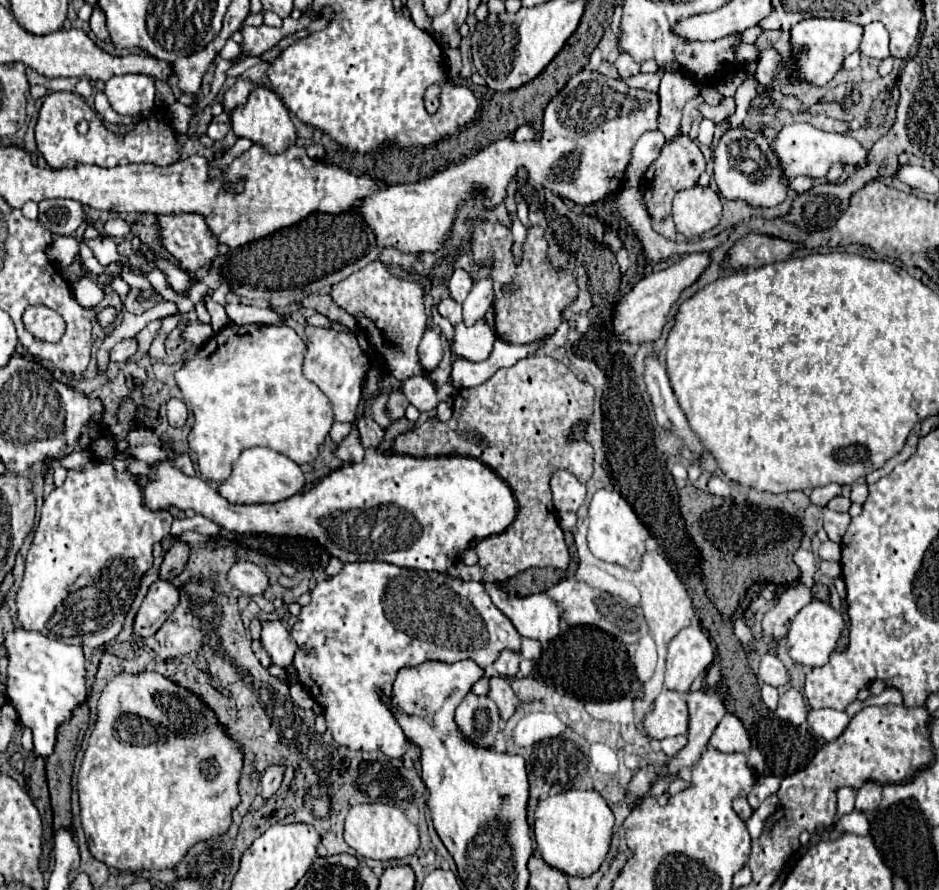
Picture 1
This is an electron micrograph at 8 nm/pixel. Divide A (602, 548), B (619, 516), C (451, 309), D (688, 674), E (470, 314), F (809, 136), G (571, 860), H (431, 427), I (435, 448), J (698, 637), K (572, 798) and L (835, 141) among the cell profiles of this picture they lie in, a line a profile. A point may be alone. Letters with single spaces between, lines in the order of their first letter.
A B
C
D J
E
F L
G K
H I

